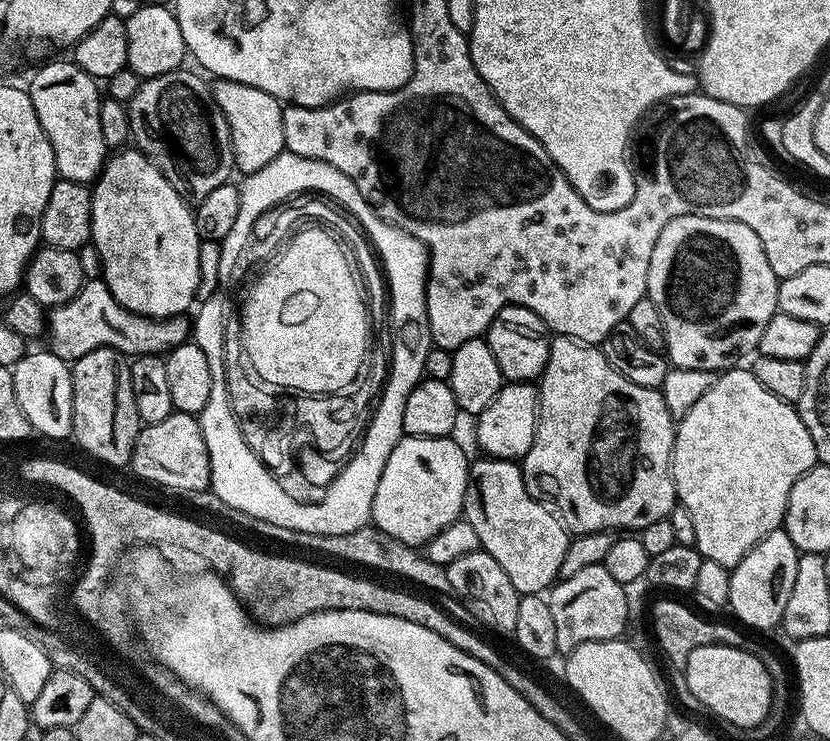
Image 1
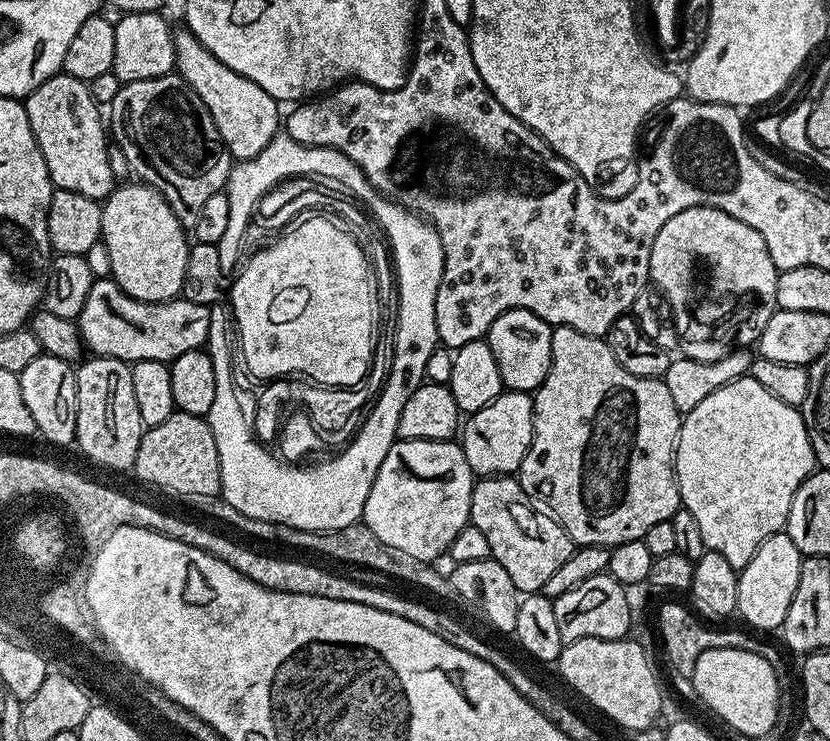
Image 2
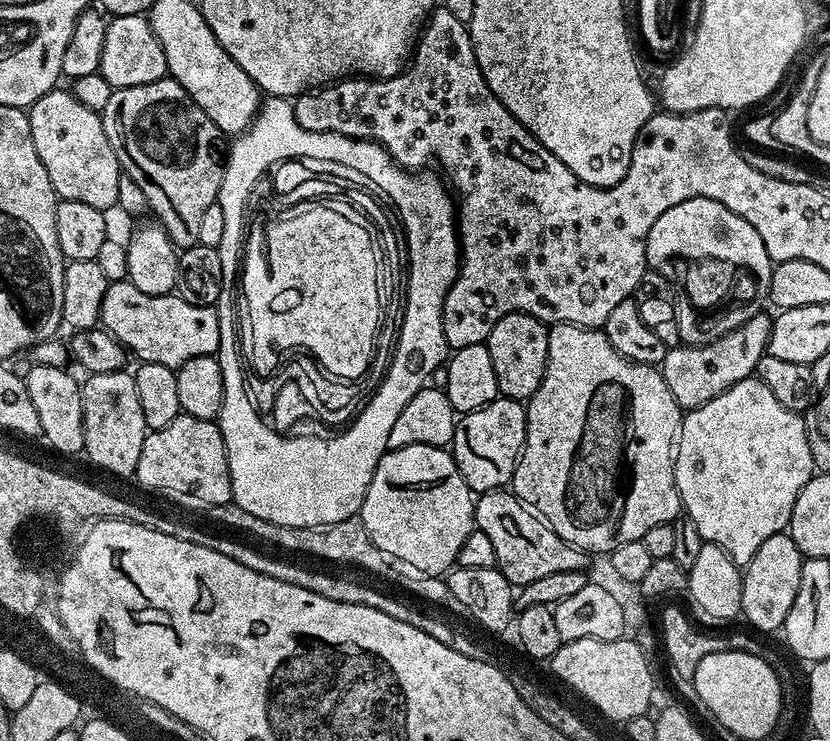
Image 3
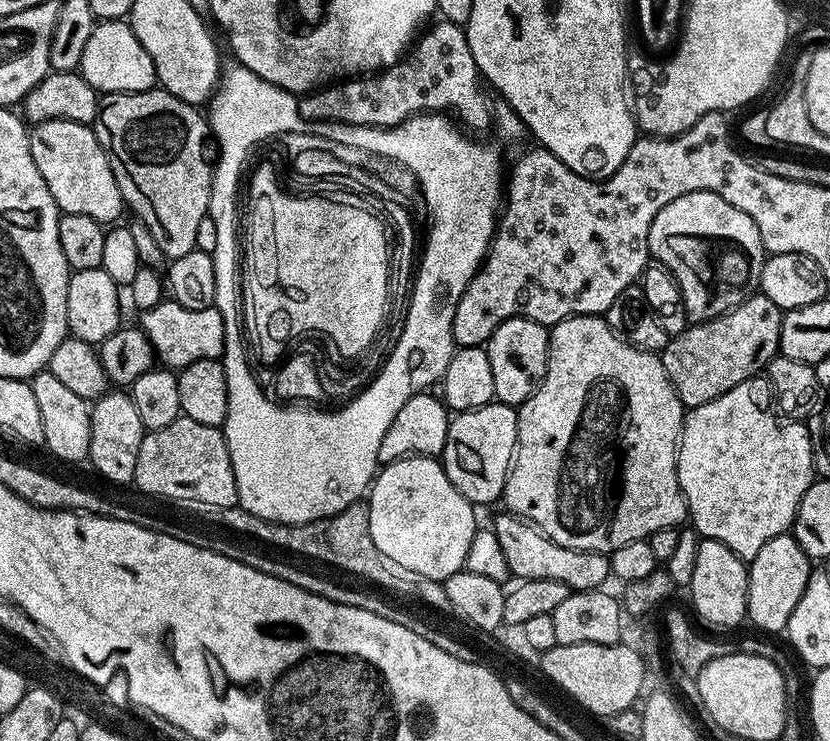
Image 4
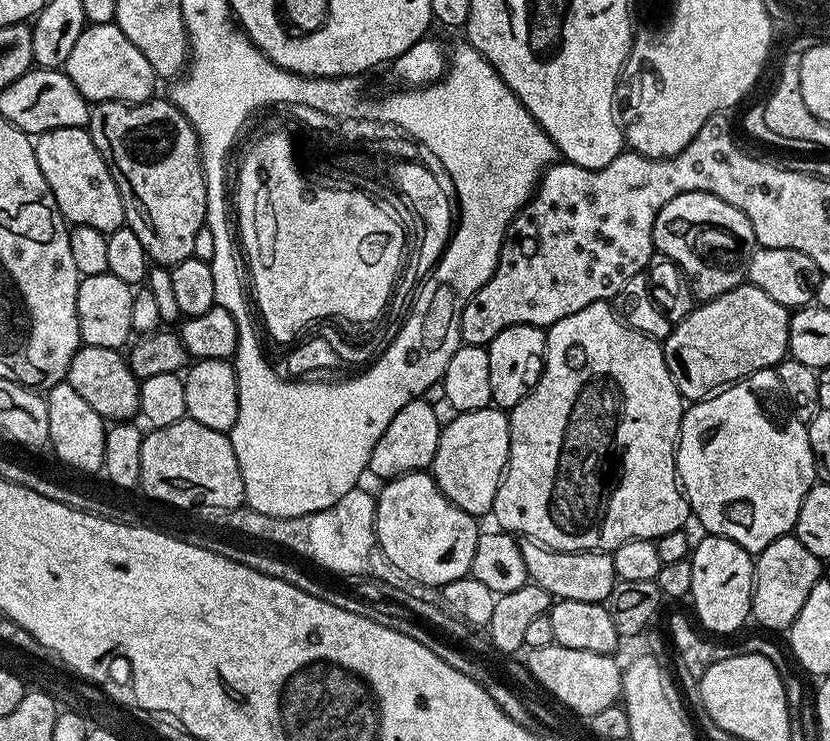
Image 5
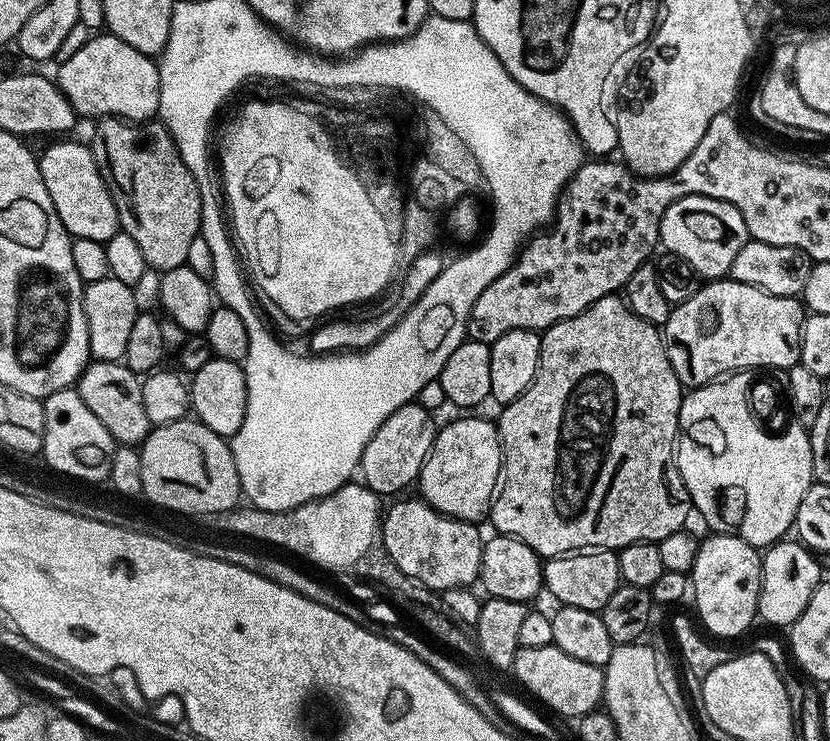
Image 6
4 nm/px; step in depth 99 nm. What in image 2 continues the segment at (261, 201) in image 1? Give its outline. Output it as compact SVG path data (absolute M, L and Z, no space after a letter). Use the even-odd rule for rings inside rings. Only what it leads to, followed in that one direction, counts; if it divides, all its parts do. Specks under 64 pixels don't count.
M278 134L262 150L262 154L254 154L254 158L242 160L232 165L232 173L228 176L226 191L230 202L230 222L226 226L226 234L222 234L218 245L220 261L225 270L232 270L241 263L240 243L248 232L248 223L252 220L252 211L257 211L258 205L269 189L283 183L294 172L325 172L325 175L336 176L335 182L345 184L364 184L366 190L373 188L372 184L362 174L362 170L342 150L334 150L326 146L314 146L308 148L302 142L294 142L286 134ZM240 260L240 261L239 261ZM237 263L237 264L236 264ZM236 264L236 265L235 265Z

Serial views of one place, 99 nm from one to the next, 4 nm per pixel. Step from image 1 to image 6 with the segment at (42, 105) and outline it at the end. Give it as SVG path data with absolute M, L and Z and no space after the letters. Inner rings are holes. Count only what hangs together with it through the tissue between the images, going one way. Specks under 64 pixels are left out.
M72 138L57 139L60 140L57 144L39 153L42 182L46 182L46 190L50 190L50 202L54 202L54 210L58 210L58 218L62 218L62 226L66 226L69 236L106 242L121 231L114 198L98 170L91 147L87 143L79 144L76 140L68 139Z

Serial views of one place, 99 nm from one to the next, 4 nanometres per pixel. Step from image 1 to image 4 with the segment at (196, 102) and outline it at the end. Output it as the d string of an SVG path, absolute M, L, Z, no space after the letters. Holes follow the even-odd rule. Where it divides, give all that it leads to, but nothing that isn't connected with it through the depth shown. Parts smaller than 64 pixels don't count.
M159 86L150 90L142 90L141 92L105 92L100 96L100 109L96 115L94 127L102 150L106 150L106 158L110 162L110 170L114 170L114 178L118 182L118 190L122 194L125 205L129 209L133 208L136 211L135 215L144 223L146 230L150 230L150 234L154 234L154 242L158 242L158 246L162 246L162 250L168 256L169 261L182 258L182 254L190 254L197 251L198 225L202 223L202 218L208 214L210 190L212 189L212 170L214 167L213 153L208 153L210 125L205 113L197 105L182 102L178 98L174 98L174 94L170 94L166 89Z

